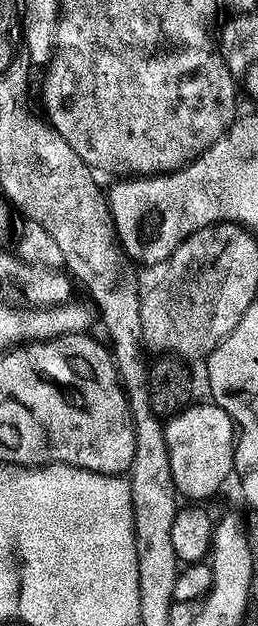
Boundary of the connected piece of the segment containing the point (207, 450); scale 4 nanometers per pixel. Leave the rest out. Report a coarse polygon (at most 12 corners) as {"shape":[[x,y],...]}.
{"shape":[[212,401],[164,424],[178,496],[234,474],[233,418]]}

